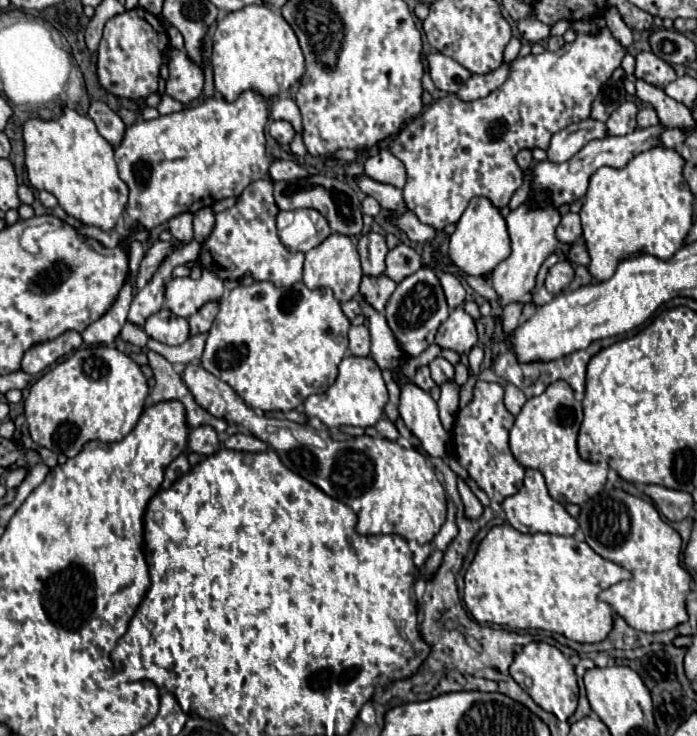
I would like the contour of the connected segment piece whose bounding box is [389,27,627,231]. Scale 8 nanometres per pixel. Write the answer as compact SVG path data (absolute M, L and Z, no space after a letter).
M601 27L591 33L577 33L577 39L573 43L565 43L557 51L517 57L511 63L511 73L507 81L483 99L459 101L457 95L441 97L415 121L411 121L389 147L389 151L407 169L407 183L403 187L403 199L407 203L407 209L411 209L421 223L433 227L435 231L443 231L445 225L459 221L459 217L467 209L467 203L477 195L491 199L491 203L499 209L509 205L511 195L523 183L523 171L515 163L515 155L525 147L547 149L551 137L559 129L565 129L575 121L587 119L591 113L593 99L607 83L611 73L621 65L625 55L627 47L623 47L611 35L609 27Z

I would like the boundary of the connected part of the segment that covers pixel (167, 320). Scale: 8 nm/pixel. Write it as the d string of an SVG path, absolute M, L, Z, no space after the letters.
M161 309L147 319L145 333L165 345L181 345L189 337L189 321L183 317L175 317L167 309Z

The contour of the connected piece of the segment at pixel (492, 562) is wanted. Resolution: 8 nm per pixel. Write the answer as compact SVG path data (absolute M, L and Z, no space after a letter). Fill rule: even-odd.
M503 523L491 527L479 543L475 559L465 573L463 601L479 623L507 625L511 629L545 629L579 643L599 643L613 629L613 611L607 603L599 601L597 595L627 577L631 577L627 569L599 557L585 541L547 533L519 533L511 525Z

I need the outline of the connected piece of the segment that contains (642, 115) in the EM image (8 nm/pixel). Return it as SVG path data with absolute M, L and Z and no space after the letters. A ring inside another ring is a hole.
M647 105L647 107L641 107L639 115L637 115L637 127L645 129L645 127L651 127L651 125L657 125L659 123L659 117L657 117L657 111Z

